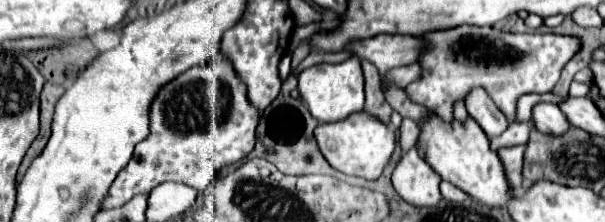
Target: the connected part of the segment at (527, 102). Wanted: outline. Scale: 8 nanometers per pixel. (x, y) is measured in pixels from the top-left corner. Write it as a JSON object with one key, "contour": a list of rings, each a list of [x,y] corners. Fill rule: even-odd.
{"contour":[[[544,93],[544,95],[520,95],[518,97],[518,103],[516,103],[516,123],[522,123],[522,121],[530,121],[532,117],[532,107],[538,103],[538,101],[548,101],[548,103],[558,103],[562,101],[562,97],[556,97],[552,93]]]}

